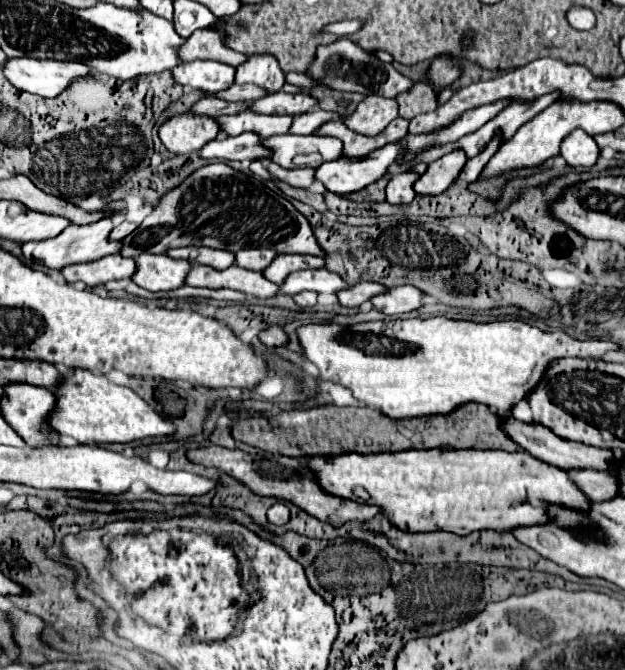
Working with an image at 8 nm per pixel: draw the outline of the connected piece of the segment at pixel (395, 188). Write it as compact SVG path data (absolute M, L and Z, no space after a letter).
M413 172L395 174L387 184L387 202L389 204L411 204L415 198L413 184L419 176Z

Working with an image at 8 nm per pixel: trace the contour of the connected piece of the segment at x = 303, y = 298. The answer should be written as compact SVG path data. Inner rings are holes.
M301 292L301 294L295 294L293 300L295 300L297 306L301 306L301 308L309 308L309 306L315 306L315 302L317 302L317 294L315 294L315 292Z

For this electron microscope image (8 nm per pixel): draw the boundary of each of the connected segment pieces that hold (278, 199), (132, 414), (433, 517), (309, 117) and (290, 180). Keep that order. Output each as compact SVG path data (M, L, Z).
M225 162L203 166L181 186L165 194L141 226L125 236L121 244L119 254L125 258L135 258L141 252L165 254L169 248L189 244L225 248L229 252L241 248L271 248L279 254L325 254L317 246L307 218L285 196L273 192L263 180L237 172Z
M73 370L73 376L63 378L55 390L57 406L49 418L49 424L59 432L75 438L79 444L125 444L137 442L149 436L173 436L177 428L157 410L153 410L131 388L113 384L101 374L89 370Z
M405 450L397 454L343 454L333 458L309 458L309 466L317 474L319 484L333 496L355 498L351 488L363 486L369 492L365 504L379 506L389 520L405 532L435 532L447 530L459 536L467 536L479 530L511 532L521 526L541 526L549 522L549 506L565 506L573 510L589 512L591 500L575 486L569 474L553 464L545 464L527 452L501 452L501 450Z
M313 108L313 110L305 112L305 114L293 116L289 132L291 134L313 134L327 120L343 120L343 118L339 114L335 114L335 112L325 112L321 108Z
M273 162L267 164L267 170L271 172L271 176L275 176L277 180L283 180L287 182L289 186L295 186L295 188L309 188L311 182L313 182L313 172L315 170L309 170L309 168L293 168L293 170L285 170Z

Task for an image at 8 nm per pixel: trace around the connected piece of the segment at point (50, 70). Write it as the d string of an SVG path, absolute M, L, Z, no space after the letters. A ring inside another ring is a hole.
M15 58L1 68L7 80L23 92L39 94L43 98L55 98L69 88L77 78L93 76L93 72L81 62L57 62L57 60L35 60Z

